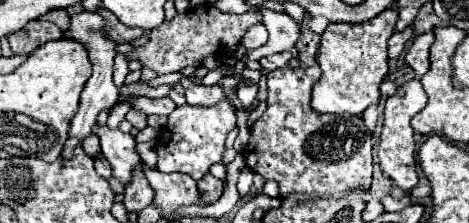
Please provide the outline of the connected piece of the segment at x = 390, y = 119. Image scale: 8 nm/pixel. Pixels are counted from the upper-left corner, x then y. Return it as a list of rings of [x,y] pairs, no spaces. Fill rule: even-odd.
[[[406,81],[386,101],[384,125],[382,125],[380,147],[378,147],[378,159],[380,159],[380,169],[404,191],[414,189],[416,183],[418,183],[418,173],[416,173],[416,141],[414,141],[414,131],[410,127],[410,119],[426,105],[427,100],[427,94],[424,93],[424,87],[420,85],[420,81]]]

